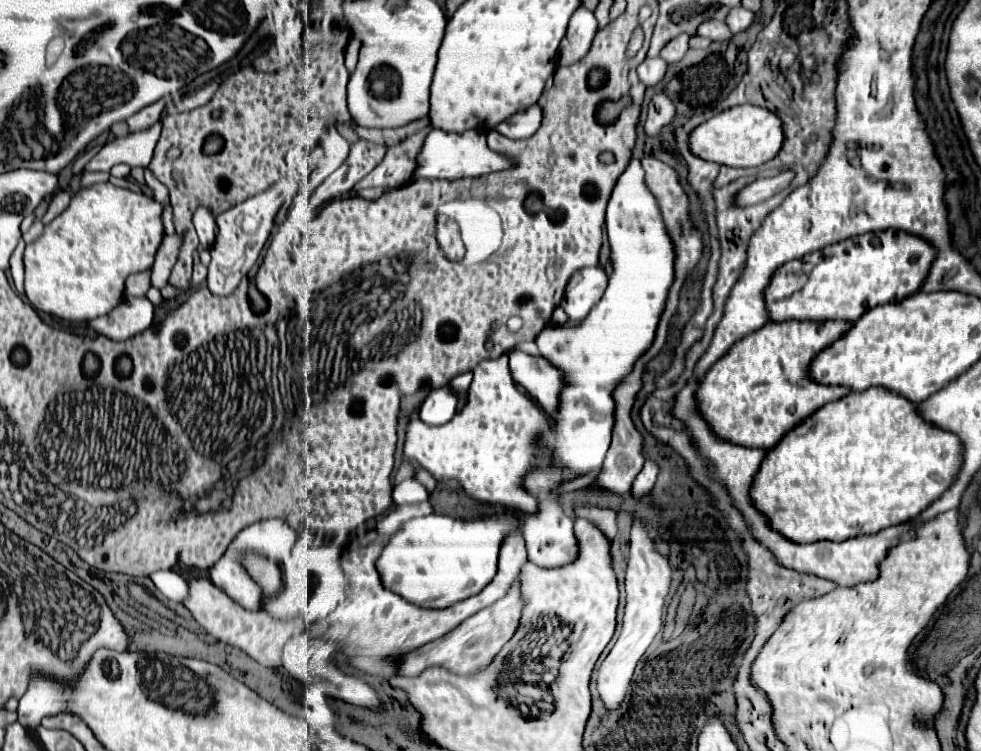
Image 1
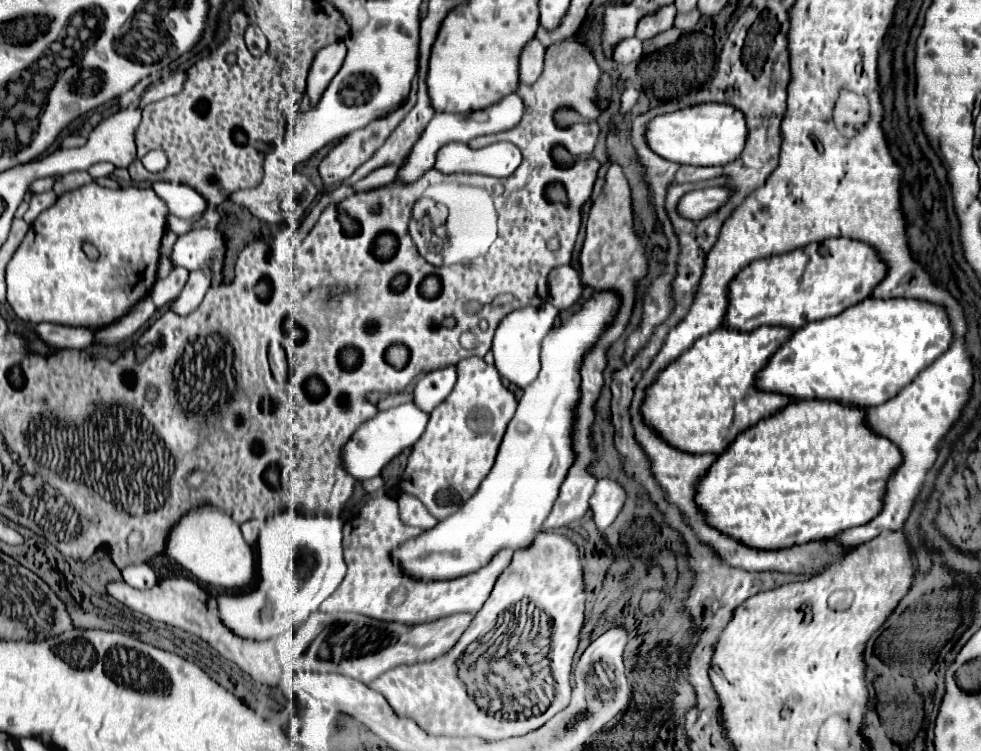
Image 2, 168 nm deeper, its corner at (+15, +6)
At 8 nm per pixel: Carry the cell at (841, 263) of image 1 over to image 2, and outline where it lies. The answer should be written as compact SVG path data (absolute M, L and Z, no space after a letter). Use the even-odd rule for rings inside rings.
M832 238L814 242L788 254L754 260L730 282L730 306L726 326L752 332L758 326L804 328L804 324L838 316L844 308L872 296L872 288L884 280L884 260L858 240Z

